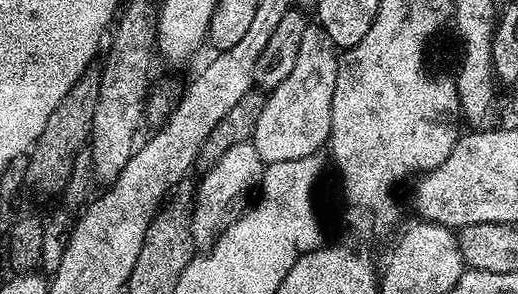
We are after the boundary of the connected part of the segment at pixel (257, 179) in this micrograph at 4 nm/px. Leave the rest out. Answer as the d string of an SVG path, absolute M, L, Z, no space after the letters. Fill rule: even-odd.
M239 142L239 146L231 146L231 150L226 150L219 162L204 169L205 177L201 185L196 185L193 204L193 236L198 249L212 248L213 241L222 236L227 226L234 224L245 213L250 203L249 195L252 192L254 195L255 189L265 178L265 166L265 160L259 158L259 150L255 150L252 142Z

